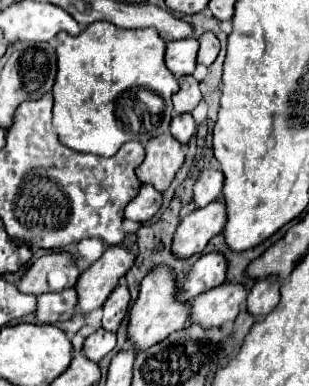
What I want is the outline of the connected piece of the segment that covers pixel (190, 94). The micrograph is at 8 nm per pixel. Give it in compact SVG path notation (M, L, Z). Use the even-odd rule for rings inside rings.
M183 75L179 77L179 85L181 89L173 97L173 107L177 113L191 113L201 101L199 81L193 75Z

